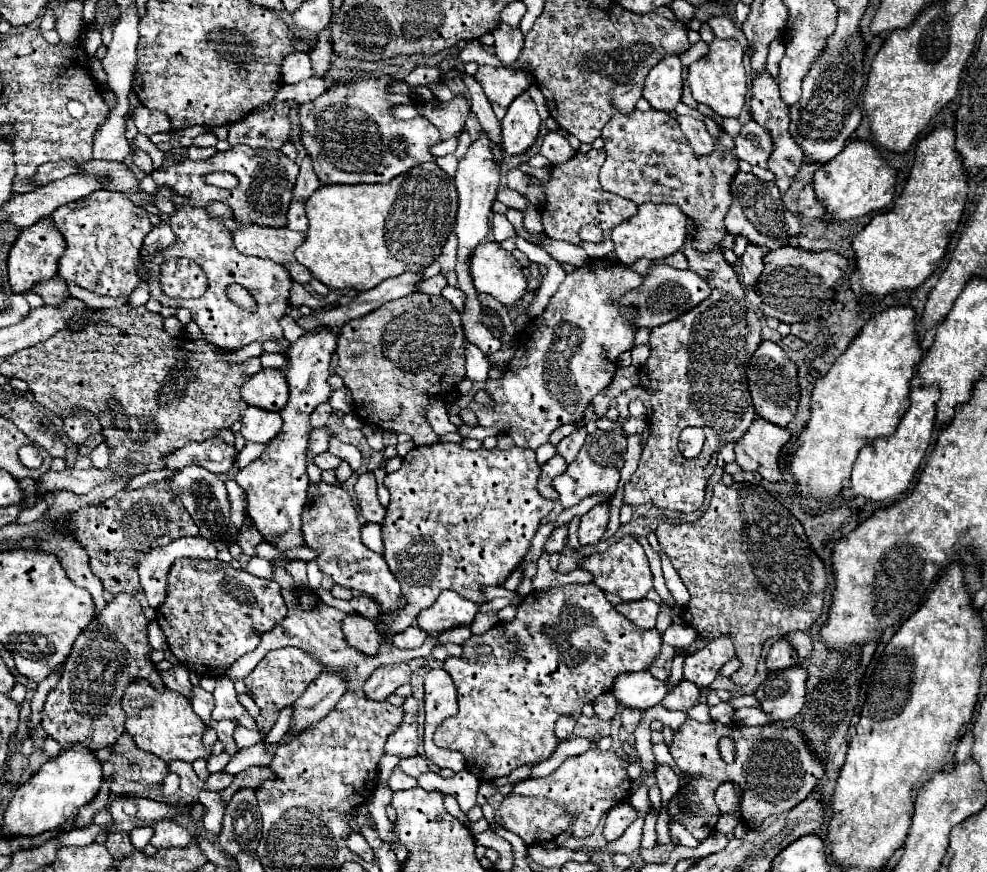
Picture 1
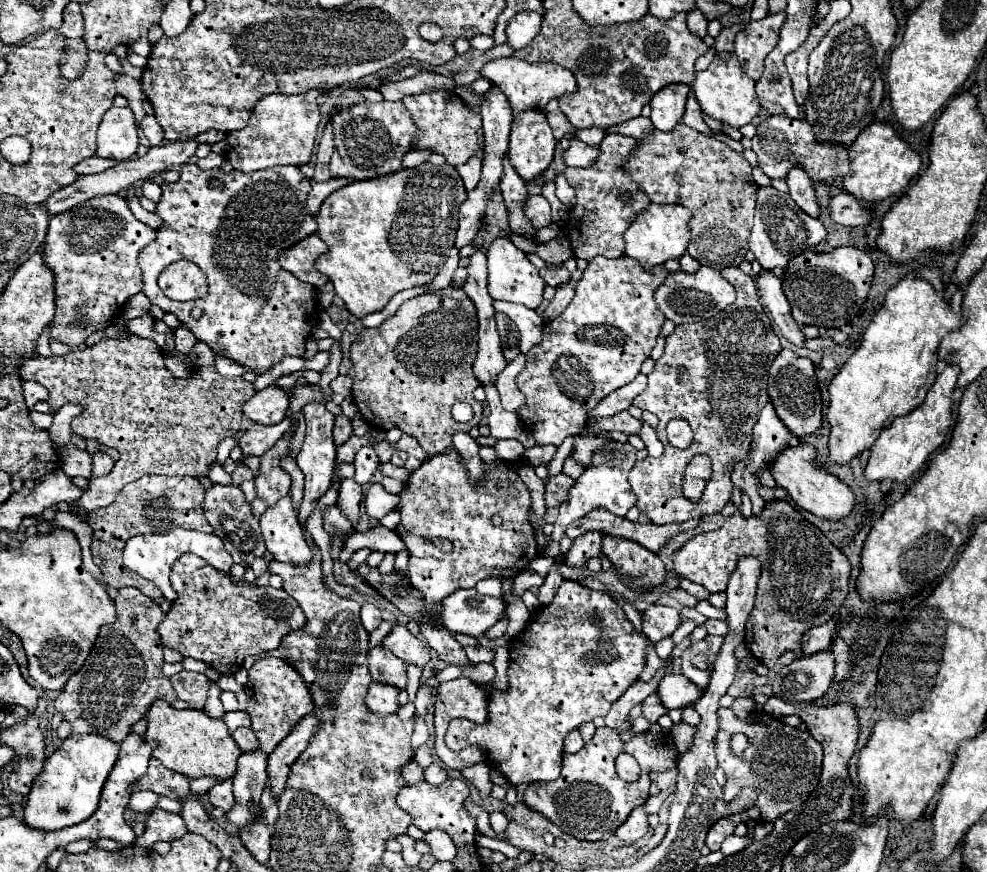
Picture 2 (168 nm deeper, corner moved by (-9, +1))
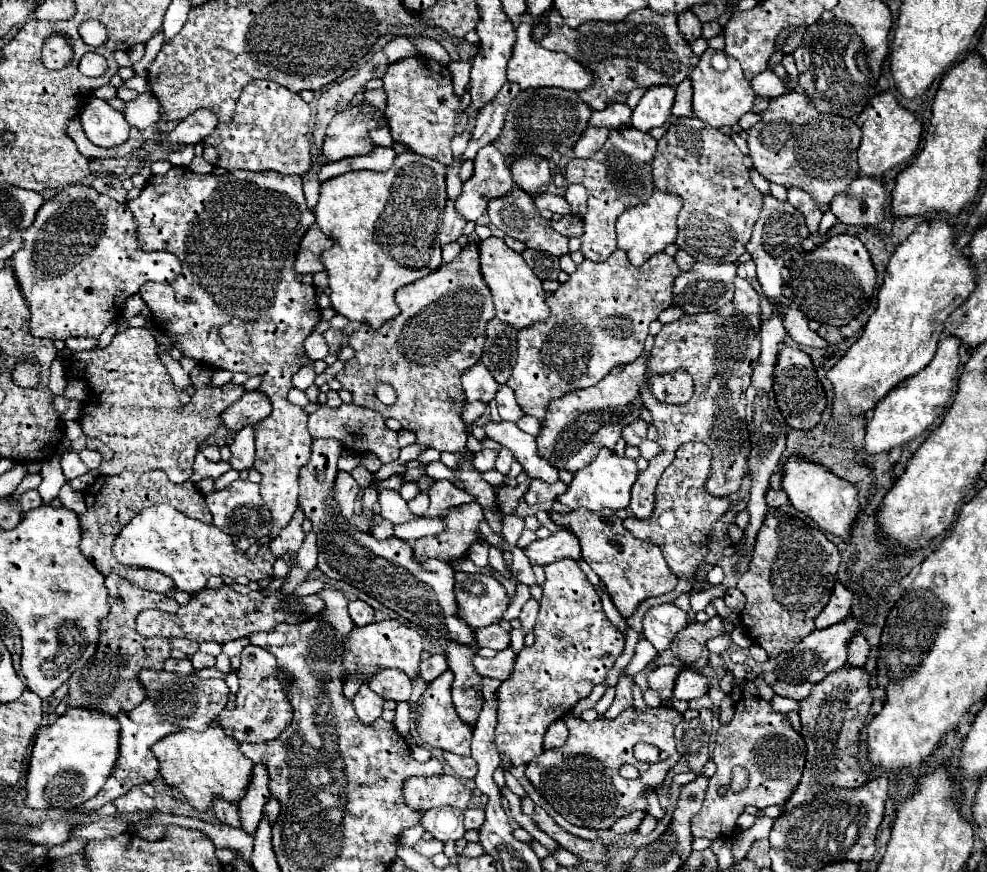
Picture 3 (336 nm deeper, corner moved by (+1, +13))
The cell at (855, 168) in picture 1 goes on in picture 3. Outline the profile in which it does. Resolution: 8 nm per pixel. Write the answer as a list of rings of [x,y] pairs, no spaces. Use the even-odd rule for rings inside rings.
[[[877,94],[871,98],[871,102],[865,106],[865,110],[857,118],[857,126],[863,132],[859,150],[857,150],[857,160],[859,160],[859,174],[871,176],[871,178],[881,178],[885,172],[899,164],[907,164],[911,156],[917,152],[919,140],[921,140],[921,120],[907,112],[905,108],[899,106],[893,94]]]

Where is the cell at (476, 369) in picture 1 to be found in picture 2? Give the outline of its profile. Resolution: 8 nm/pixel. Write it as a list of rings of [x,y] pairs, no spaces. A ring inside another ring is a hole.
[[[493,384],[485,386],[485,394],[487,394],[487,404],[489,404],[489,430],[491,436],[497,440],[507,440],[507,438],[519,438],[521,432],[521,422],[517,418],[517,414],[503,410],[501,402],[499,402],[499,392]]]

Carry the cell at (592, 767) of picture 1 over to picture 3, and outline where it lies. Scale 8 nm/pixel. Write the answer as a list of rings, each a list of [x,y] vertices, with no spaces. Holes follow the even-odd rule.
[[[627,708],[615,720],[599,718],[595,722],[583,722],[573,716],[565,716],[565,724],[569,728],[569,738],[565,746],[545,750],[533,764],[527,764],[525,776],[529,782],[541,792],[541,796],[571,824],[607,830],[611,824],[633,812],[647,810],[645,790],[655,788],[663,782],[665,774],[679,762],[679,754],[673,742],[673,730],[681,722],[681,714],[673,708],[647,708],[645,712]],[[637,742],[647,742],[653,746],[665,746],[669,758],[645,764],[637,762],[633,756],[633,746]],[[621,764],[633,764],[639,770],[637,780],[625,780],[619,776]]]

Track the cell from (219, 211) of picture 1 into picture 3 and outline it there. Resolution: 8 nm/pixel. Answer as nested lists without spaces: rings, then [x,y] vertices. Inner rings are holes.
[[[313,224],[305,236],[301,238],[297,256],[295,256],[295,272],[299,274],[315,274],[319,270],[323,270],[323,264],[319,260],[319,254],[325,248],[331,248],[333,240],[327,238],[317,224]]]

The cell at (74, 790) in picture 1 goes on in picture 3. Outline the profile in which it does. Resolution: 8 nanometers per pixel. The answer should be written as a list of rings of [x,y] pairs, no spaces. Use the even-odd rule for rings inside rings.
[[[69,708],[51,726],[37,730],[29,770],[25,776],[25,804],[35,810],[51,808],[59,812],[71,812],[103,788],[117,760],[117,750],[117,718],[101,716],[101,712],[85,712],[83,708]]]

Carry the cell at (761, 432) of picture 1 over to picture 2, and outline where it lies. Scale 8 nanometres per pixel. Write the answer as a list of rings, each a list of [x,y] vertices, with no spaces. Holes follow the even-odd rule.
[[[809,444],[789,446],[769,464],[769,472],[775,476],[777,486],[787,490],[789,498],[801,510],[807,510],[807,512],[811,512],[823,520],[841,520],[841,518],[849,516],[851,510],[855,508],[855,504],[857,504],[855,494],[835,474],[831,474],[827,468],[819,466],[815,462],[815,458],[817,458],[817,450]]]

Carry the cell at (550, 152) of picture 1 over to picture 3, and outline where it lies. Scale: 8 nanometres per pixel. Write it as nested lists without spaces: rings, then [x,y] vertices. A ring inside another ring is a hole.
[[[587,126],[581,134],[581,138],[577,140],[577,144],[573,146],[573,154],[577,158],[589,158],[593,152],[597,152],[605,140],[609,136],[609,130],[607,128],[591,128]]]

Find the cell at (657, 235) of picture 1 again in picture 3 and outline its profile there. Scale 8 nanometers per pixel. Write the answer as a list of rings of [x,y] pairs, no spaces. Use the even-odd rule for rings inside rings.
[[[655,190],[643,206],[633,206],[617,218],[617,246],[627,252],[633,266],[641,266],[647,258],[663,252],[665,246],[677,238],[677,214],[681,210],[681,198],[677,194],[665,194]]]

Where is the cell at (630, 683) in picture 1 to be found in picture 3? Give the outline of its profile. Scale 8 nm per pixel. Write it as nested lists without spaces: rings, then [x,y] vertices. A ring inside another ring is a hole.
[[[683,668],[677,674],[675,688],[673,688],[673,698],[677,698],[677,700],[693,700],[693,698],[703,696],[707,690],[709,690],[709,682],[701,672],[691,670],[691,668]]]

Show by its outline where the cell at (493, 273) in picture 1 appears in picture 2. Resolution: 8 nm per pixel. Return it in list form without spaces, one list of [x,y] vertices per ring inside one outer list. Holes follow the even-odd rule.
[[[495,238],[493,244],[487,248],[487,270],[489,270],[487,288],[491,298],[525,304],[531,310],[537,310],[541,306],[545,282],[541,280],[537,268],[525,258],[525,254],[519,248],[513,246],[509,238]]]

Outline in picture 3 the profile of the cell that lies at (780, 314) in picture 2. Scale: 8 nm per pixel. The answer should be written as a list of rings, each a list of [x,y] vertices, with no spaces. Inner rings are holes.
[[[783,306],[781,314],[783,314],[783,326],[795,342],[805,344],[805,346],[815,346],[815,348],[827,346],[827,342],[823,338],[819,338],[819,334],[807,326],[807,318],[799,310]]]

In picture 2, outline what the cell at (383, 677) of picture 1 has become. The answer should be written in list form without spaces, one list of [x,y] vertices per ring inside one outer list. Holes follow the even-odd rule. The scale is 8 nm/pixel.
[[[373,682],[369,686],[367,692],[367,708],[371,712],[375,712],[377,716],[387,716],[387,714],[395,714],[399,708],[399,700],[397,700],[397,688],[389,686],[389,684],[379,684]]]

